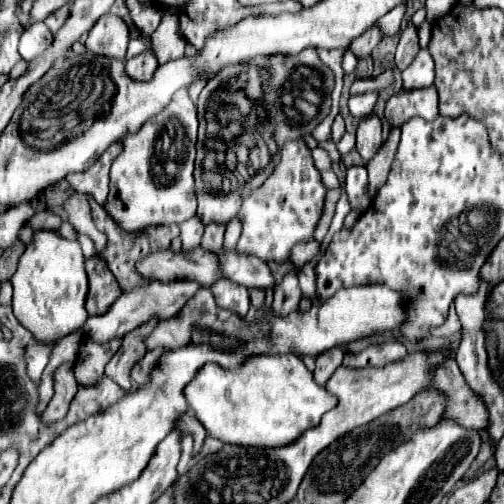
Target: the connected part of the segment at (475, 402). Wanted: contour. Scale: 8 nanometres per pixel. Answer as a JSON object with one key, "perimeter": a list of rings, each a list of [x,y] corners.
{"perimeter":[[[448,360],[448,364],[444,364],[440,372],[436,372],[436,384],[432,386],[448,396],[448,404],[442,418],[452,418],[466,428],[476,430],[488,426],[488,410],[484,400],[472,388],[468,388],[454,360]]]}

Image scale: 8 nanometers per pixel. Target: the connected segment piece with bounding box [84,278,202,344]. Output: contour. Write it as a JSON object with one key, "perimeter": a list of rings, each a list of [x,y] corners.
{"perimeter":[[[178,278],[172,282],[160,282],[160,280],[152,280],[150,284],[142,284],[136,286],[132,292],[124,292],[120,296],[120,300],[116,300],[116,304],[112,304],[112,308],[104,314],[104,316],[92,316],[86,320],[84,324],[84,334],[96,342],[110,342],[114,338],[124,338],[128,332],[140,328],[142,324],[150,322],[152,318],[158,320],[168,320],[180,314],[180,310],[186,306],[186,302],[200,290],[202,286],[196,280],[186,280],[186,278]]]}

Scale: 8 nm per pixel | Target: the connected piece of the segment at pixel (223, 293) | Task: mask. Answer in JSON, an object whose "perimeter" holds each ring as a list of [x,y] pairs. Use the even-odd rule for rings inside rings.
{"perimeter":[[[222,278],[222,280],[216,280],[216,284],[212,284],[210,290],[212,290],[214,300],[218,302],[220,308],[232,310],[238,316],[244,316],[244,312],[250,310],[250,296],[244,286],[232,284],[230,280]]]}

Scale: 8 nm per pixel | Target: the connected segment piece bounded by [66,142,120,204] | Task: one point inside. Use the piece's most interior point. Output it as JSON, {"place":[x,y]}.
{"place":[94,181]}

